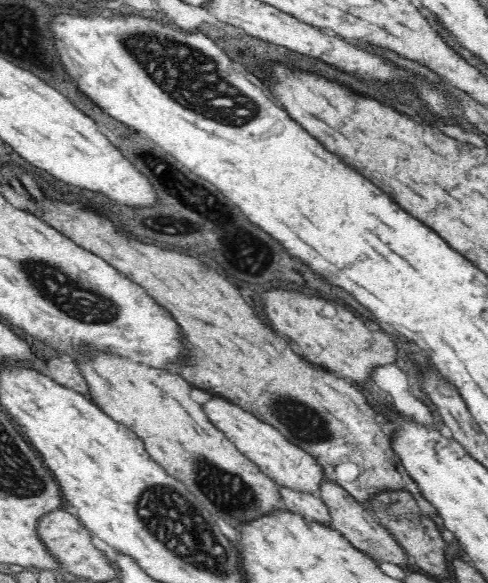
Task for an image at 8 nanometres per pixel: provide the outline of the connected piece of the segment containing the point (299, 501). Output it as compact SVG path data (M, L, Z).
M282 484L277 485L284 506L289 511L300 512L305 516L311 516L313 520L324 521L324 524L331 525L327 505L319 496L283 487Z

